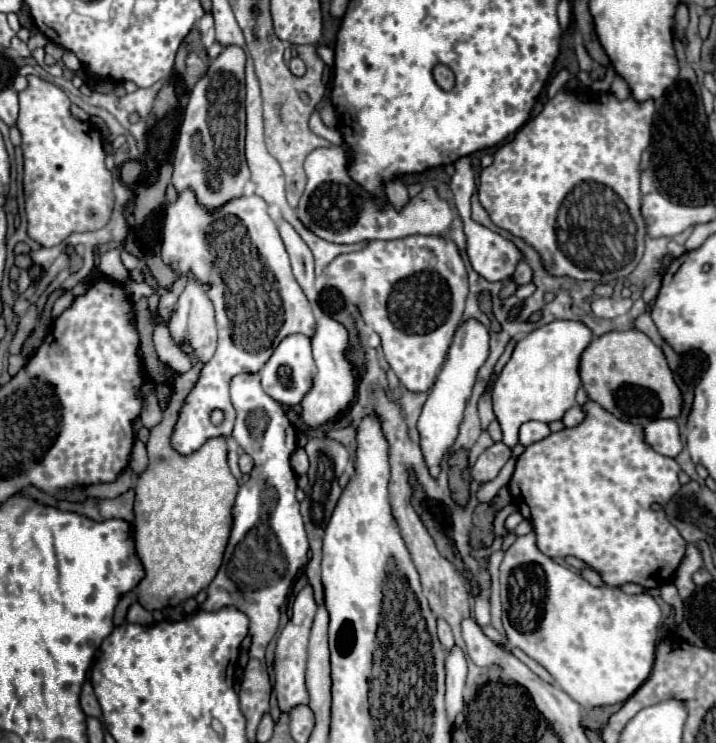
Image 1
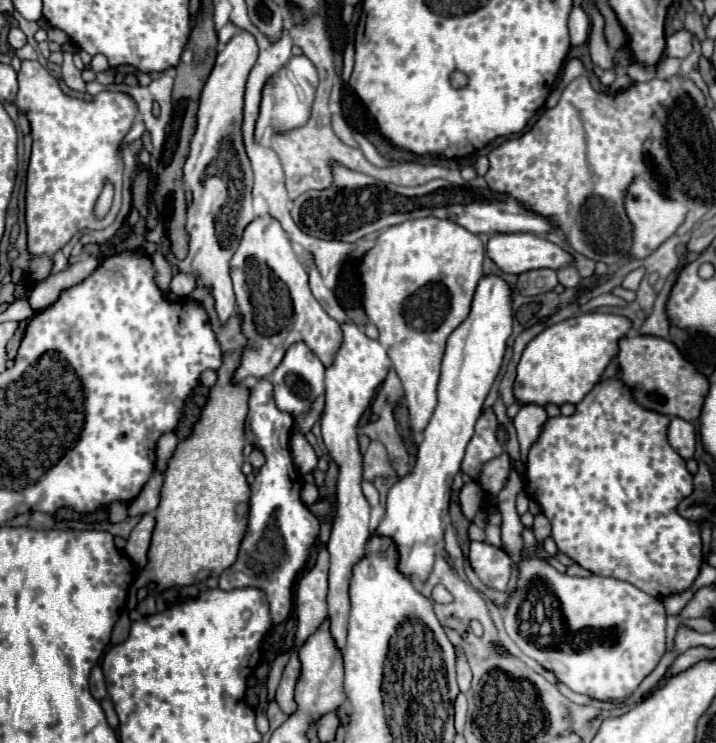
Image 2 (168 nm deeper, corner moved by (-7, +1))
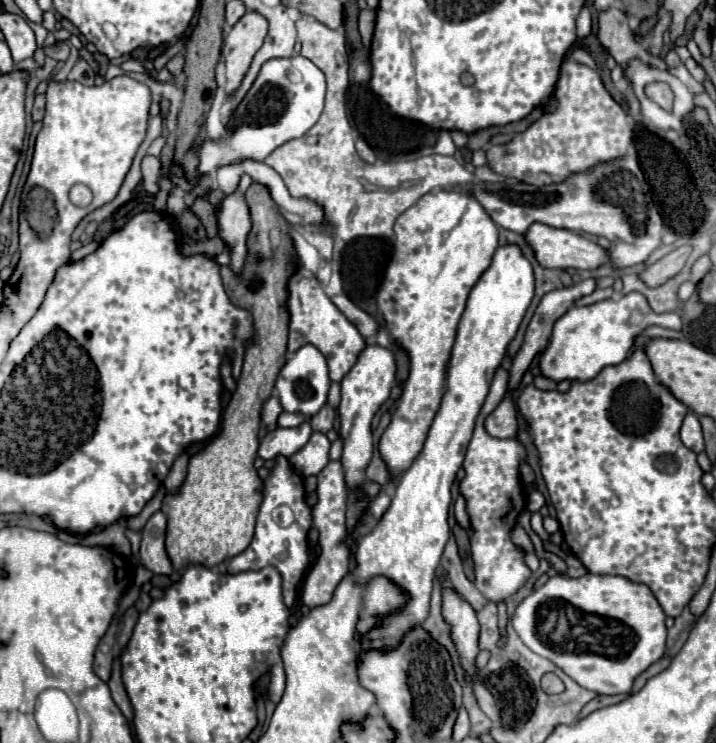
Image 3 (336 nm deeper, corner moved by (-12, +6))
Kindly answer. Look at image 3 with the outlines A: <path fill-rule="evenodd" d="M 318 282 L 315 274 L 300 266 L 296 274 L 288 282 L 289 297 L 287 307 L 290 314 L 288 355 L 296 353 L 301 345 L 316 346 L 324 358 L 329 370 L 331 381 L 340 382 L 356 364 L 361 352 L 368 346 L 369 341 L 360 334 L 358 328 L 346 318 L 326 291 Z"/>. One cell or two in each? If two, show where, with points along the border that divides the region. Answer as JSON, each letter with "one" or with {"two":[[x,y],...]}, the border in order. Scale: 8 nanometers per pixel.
{"A":"one"}

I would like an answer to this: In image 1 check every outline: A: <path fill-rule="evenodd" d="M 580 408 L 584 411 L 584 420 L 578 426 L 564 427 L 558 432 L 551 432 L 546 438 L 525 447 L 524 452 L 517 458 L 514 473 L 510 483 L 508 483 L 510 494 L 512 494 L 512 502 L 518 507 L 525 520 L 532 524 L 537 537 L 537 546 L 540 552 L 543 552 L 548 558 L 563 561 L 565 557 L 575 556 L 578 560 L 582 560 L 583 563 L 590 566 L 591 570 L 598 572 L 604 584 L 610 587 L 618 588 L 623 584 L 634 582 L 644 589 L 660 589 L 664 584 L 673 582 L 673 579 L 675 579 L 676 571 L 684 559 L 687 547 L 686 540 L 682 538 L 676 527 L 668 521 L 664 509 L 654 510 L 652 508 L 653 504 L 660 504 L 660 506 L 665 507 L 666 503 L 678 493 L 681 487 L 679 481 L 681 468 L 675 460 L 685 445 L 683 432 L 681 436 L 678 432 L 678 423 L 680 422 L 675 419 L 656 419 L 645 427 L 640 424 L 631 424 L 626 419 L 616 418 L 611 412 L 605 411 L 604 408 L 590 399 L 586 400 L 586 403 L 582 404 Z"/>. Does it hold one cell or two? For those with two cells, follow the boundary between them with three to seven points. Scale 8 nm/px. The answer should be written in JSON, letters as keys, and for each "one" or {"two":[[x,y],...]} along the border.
{"A":{"two":[[645,427],[645,441],[659,453],[674,458]]}}

